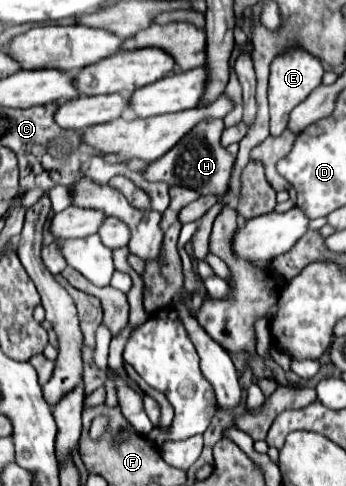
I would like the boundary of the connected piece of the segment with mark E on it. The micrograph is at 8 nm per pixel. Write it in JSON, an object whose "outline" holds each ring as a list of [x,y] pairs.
{"outline":[[[295,49],[291,53],[285,53],[271,65],[271,77],[269,77],[269,109],[271,109],[271,135],[281,135],[289,125],[289,113],[307,99],[307,95],[321,85],[323,77],[323,65],[317,57]]]}

